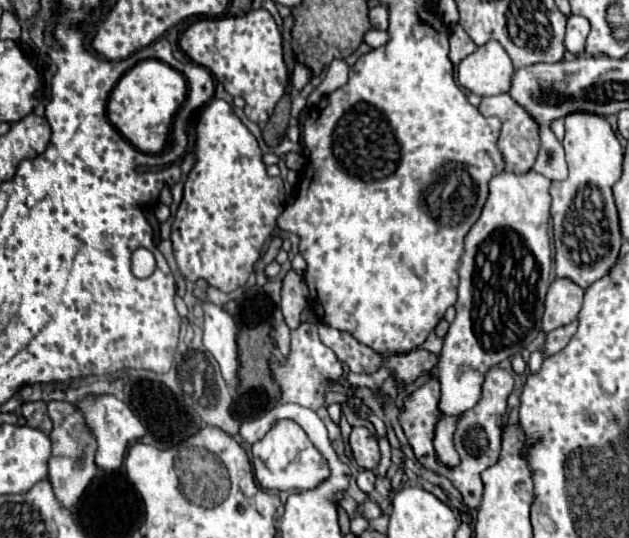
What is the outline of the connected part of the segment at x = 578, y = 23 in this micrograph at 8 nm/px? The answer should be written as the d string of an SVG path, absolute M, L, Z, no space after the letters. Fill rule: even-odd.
M570 16L568 26L566 26L566 38L564 38L566 52L570 52L574 56L584 54L588 32L590 32L590 22L586 22L586 18Z

